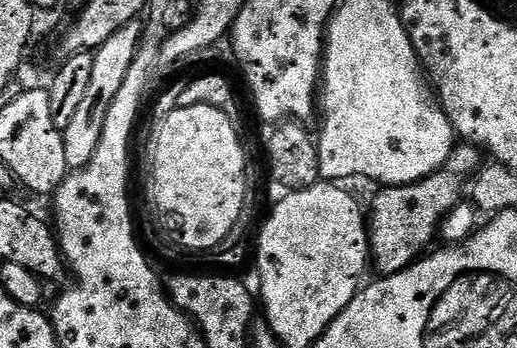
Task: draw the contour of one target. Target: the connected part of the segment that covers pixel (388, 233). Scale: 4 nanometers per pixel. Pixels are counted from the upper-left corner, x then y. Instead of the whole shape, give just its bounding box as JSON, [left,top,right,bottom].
[367,145,483,277]

